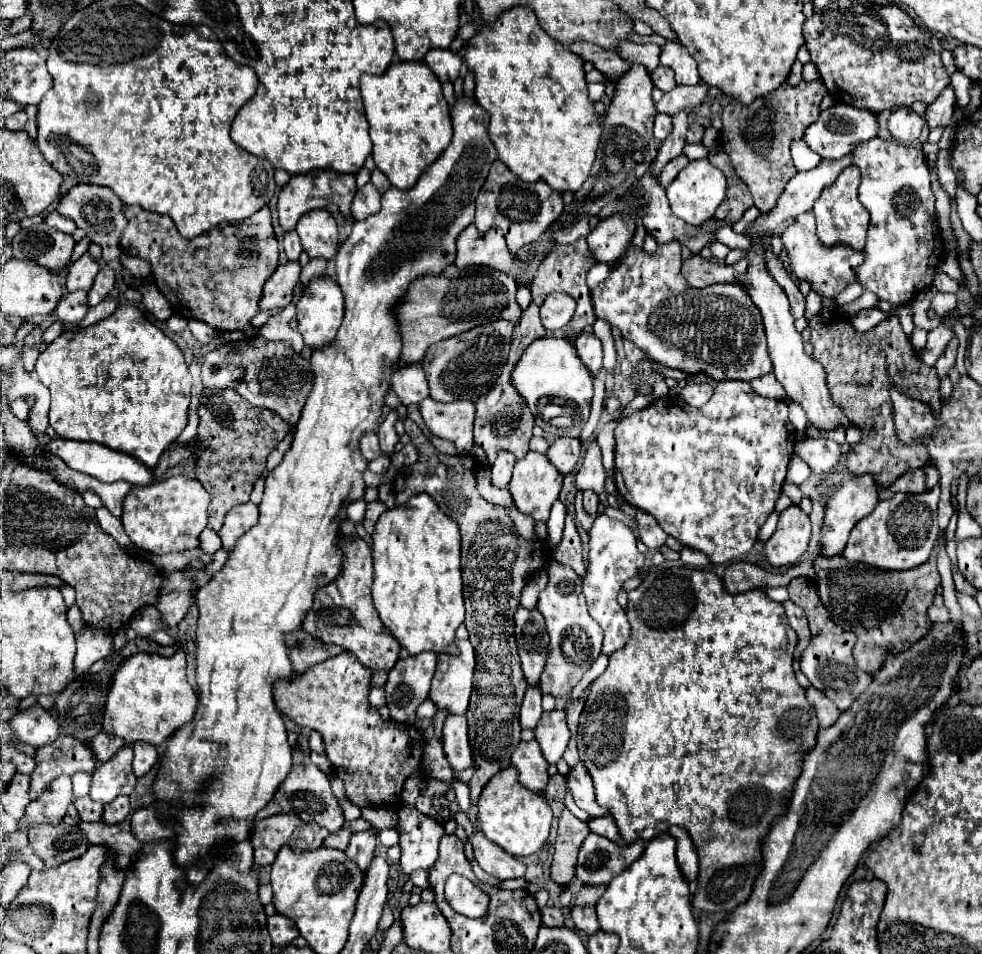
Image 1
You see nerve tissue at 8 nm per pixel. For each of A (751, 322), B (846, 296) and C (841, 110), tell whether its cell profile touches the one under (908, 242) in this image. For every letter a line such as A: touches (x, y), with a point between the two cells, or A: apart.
A: apart
B: touches (860, 285)
C: touches (863, 141)

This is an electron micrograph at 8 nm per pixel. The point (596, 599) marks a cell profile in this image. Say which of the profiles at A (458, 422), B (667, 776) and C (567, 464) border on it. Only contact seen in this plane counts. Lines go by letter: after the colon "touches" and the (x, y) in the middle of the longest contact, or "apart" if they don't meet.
A: apart
B: touches (630, 633)
C: apart

